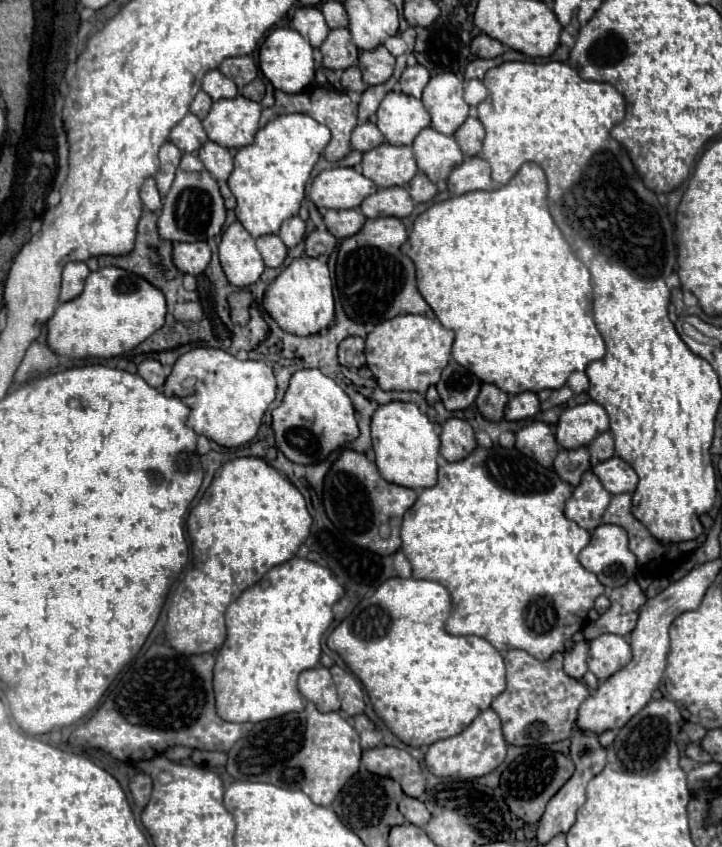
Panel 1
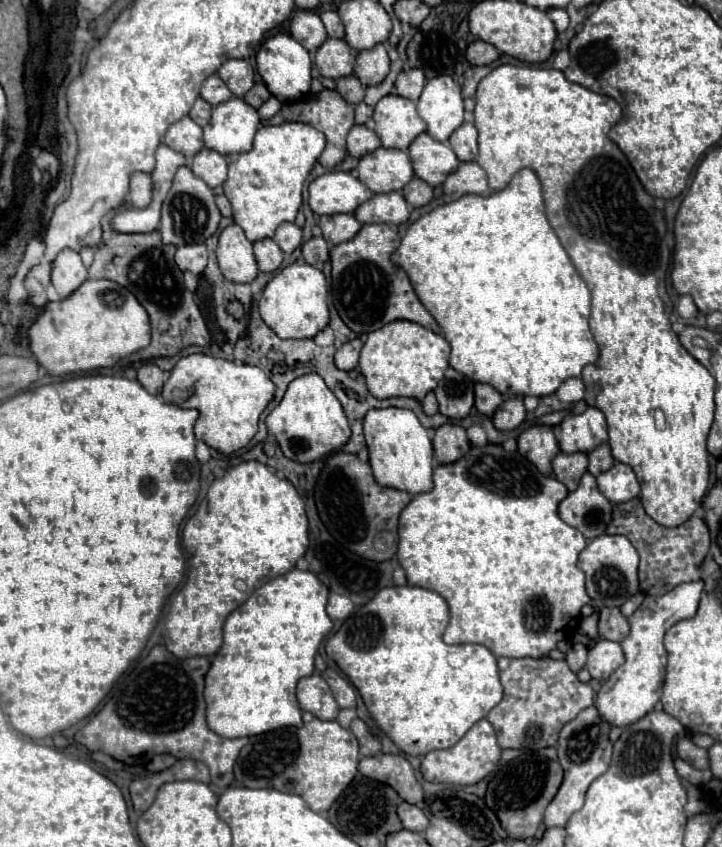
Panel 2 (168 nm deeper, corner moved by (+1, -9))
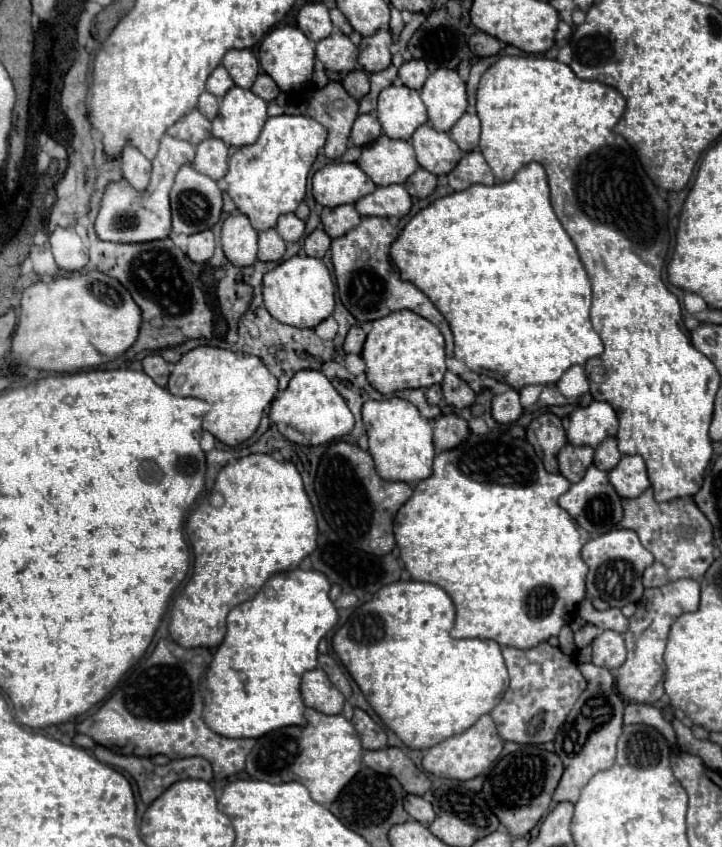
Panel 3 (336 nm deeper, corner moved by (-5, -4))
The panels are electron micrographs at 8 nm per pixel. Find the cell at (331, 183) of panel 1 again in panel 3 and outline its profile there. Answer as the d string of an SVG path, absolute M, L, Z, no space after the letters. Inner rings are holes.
M331 163L313 175L313 197L323 207L339 207L345 203L355 203L357 199L375 191L375 183L359 169L357 163Z

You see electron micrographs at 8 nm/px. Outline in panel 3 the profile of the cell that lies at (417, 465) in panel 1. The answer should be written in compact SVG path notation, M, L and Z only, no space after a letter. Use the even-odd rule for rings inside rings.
M399 397L375 401L369 399L363 403L363 425L369 437L369 453L375 461L375 471L385 481L405 481L417 483L432 474L433 457L433 422L421 417L419 409Z

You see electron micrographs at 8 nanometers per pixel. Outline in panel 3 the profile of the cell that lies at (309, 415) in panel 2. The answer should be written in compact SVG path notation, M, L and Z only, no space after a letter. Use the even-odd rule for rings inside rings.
M297 371L287 389L271 403L269 419L277 425L283 437L307 447L331 443L353 429L353 413L321 371Z

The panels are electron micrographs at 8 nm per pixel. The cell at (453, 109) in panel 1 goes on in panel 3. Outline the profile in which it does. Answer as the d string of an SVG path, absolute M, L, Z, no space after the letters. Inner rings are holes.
M439 67L427 77L421 99L427 107L429 125L437 131L449 131L467 109L465 81L457 71Z

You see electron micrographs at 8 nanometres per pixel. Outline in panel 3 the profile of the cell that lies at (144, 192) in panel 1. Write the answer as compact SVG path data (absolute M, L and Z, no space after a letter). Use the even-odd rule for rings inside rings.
M125 145L121 151L121 169L123 177L139 191L143 191L149 183L151 161L133 145Z

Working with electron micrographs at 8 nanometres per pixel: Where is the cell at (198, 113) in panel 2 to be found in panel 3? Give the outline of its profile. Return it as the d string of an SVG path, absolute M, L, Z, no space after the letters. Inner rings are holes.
M205 91L205 93L201 93L201 97L199 97L197 109L211 121L211 119L215 119L217 113L219 113L219 99L217 99L215 95L211 95L211 93Z

